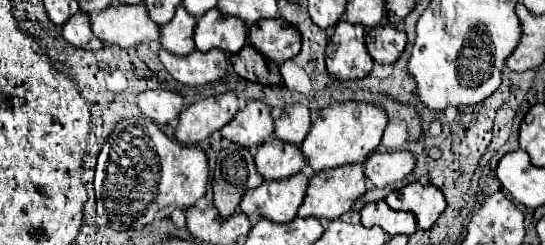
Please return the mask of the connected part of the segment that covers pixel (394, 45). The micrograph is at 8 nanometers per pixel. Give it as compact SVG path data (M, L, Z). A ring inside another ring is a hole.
M391 23L377 25L367 29L365 45L375 63L395 63L407 45L407 35Z

